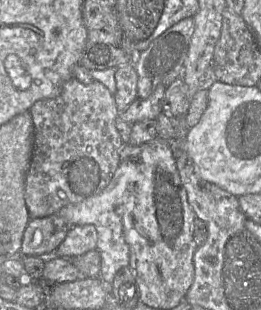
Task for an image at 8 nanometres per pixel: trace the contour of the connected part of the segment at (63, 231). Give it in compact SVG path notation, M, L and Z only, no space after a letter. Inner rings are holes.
M57 215L30 219L24 230L20 256L47 258L54 255L72 227Z

